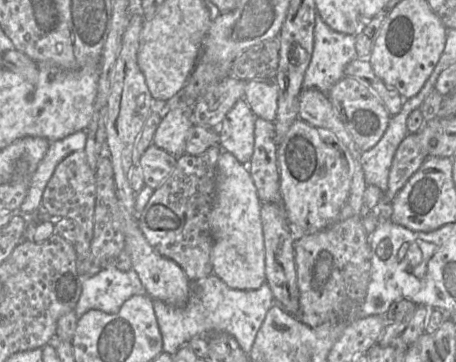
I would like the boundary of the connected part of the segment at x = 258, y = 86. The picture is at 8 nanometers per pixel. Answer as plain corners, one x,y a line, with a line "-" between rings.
275,80
246,81
244,99
256,117
275,121
278,108
278,85

